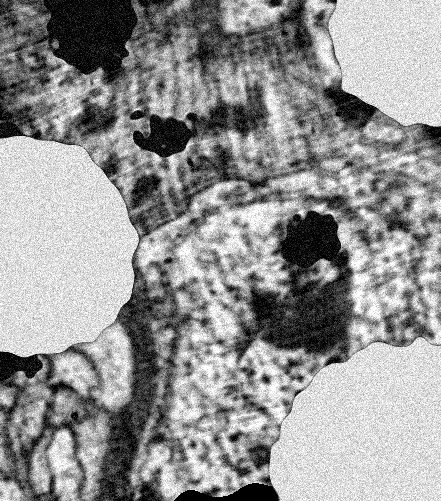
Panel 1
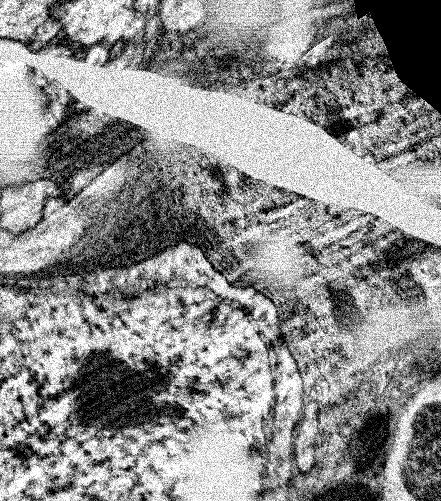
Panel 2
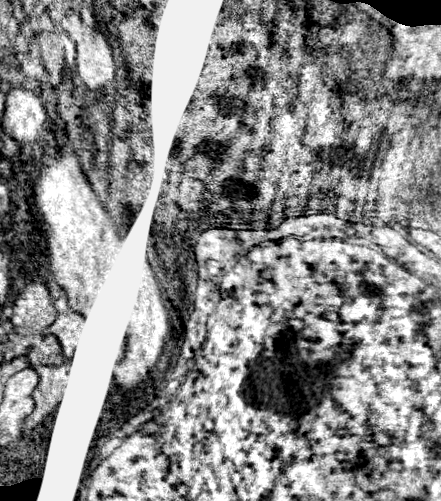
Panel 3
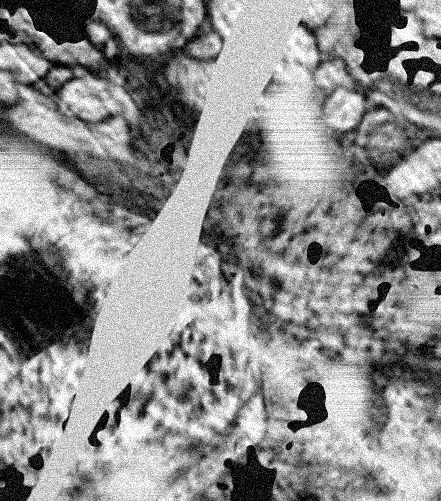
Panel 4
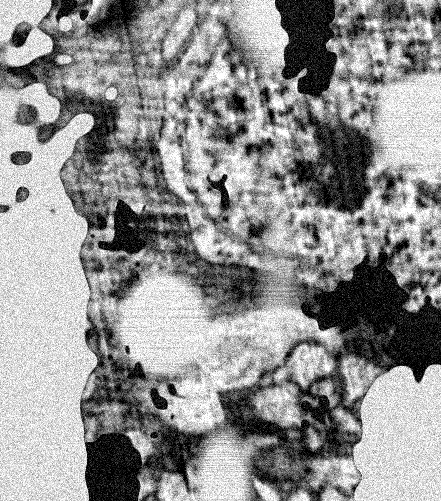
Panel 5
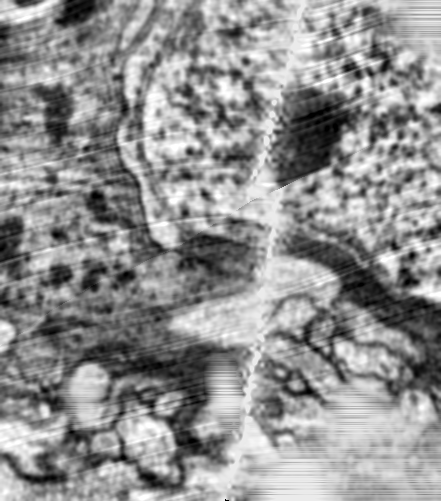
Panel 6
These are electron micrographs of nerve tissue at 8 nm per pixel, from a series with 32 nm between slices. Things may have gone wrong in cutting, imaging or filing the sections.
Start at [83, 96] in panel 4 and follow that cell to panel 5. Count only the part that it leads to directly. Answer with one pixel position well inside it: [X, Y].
[309, 362]

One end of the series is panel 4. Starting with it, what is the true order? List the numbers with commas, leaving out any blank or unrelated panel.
4, 2, 6, 1, 3, 5

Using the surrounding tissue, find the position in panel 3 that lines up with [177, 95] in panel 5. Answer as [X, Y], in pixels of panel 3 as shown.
[378, 239]

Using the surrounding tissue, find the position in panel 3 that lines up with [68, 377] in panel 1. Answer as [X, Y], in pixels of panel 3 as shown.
[62, 334]

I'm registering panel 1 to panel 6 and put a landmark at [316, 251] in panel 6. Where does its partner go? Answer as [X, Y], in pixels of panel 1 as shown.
[145, 374]

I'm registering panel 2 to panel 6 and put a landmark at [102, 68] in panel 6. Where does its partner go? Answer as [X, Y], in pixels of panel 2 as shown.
[323, 377]

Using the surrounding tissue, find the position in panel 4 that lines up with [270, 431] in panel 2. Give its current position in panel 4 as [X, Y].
[216, 444]

